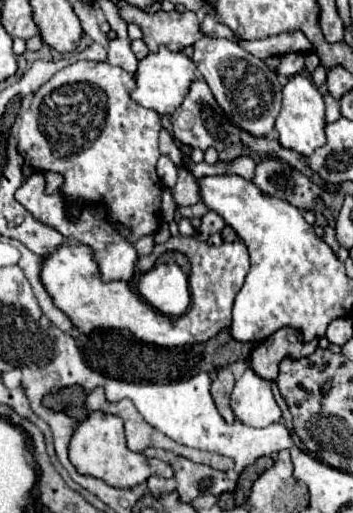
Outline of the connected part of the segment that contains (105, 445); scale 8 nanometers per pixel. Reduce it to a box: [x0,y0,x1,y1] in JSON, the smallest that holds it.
[68,412,156,488]

